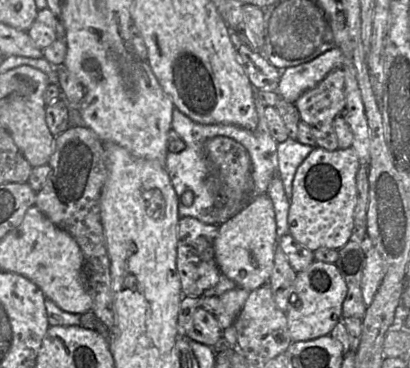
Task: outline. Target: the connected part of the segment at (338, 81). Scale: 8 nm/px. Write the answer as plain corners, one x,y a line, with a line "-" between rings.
343,68
332,70
315,87
305,91
295,105
301,121
311,128
316,147
328,151
339,149
333,123
335,116
346,107

